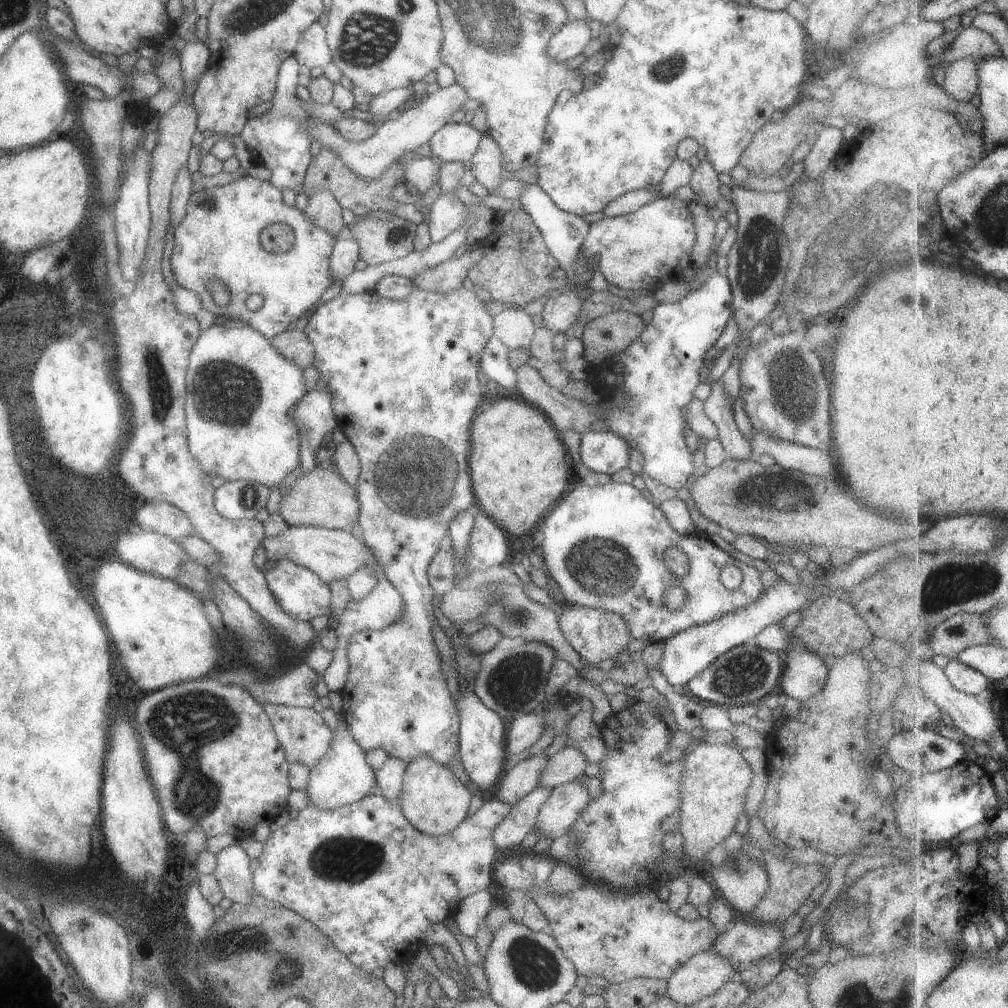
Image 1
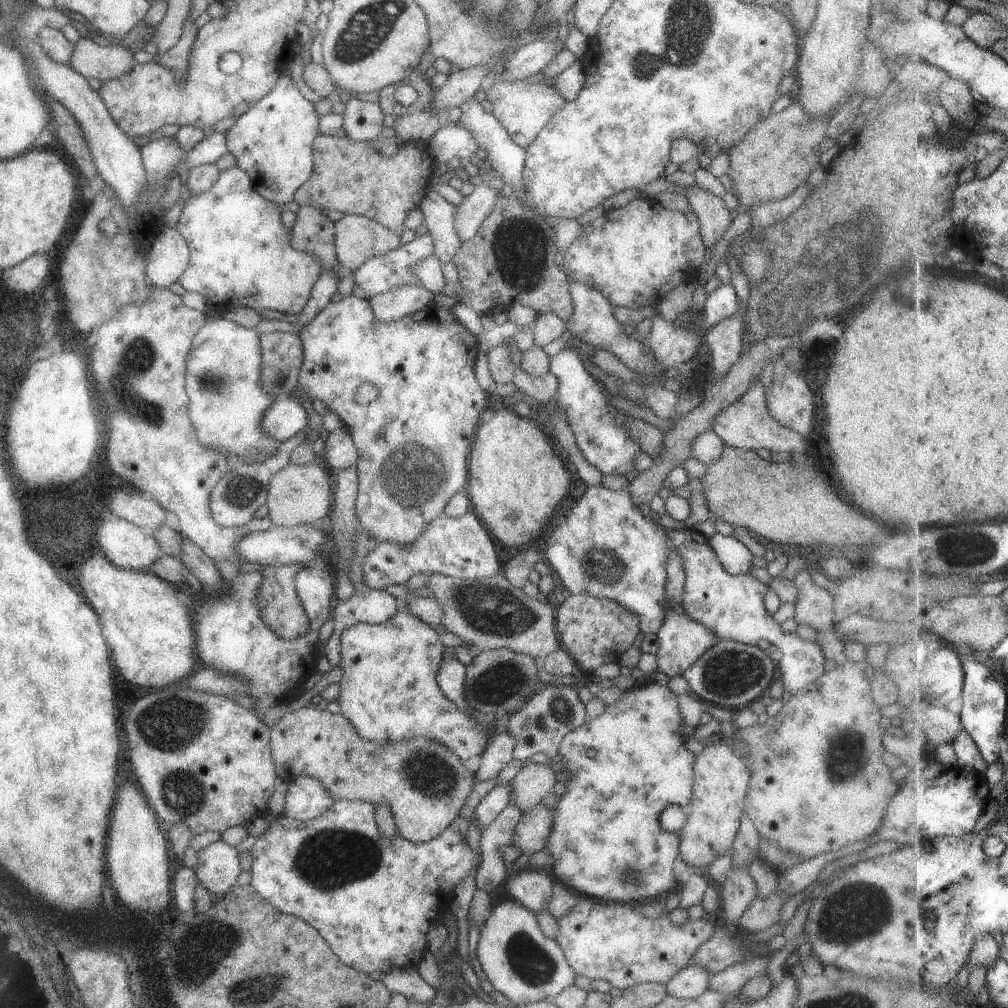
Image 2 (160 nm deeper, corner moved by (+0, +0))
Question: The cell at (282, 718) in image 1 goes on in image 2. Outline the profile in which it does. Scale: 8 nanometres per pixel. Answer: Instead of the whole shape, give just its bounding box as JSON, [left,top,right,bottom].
[269,704,476,842]

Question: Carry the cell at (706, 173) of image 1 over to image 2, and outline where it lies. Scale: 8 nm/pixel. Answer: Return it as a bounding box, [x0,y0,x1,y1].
[683,180,731,248]

